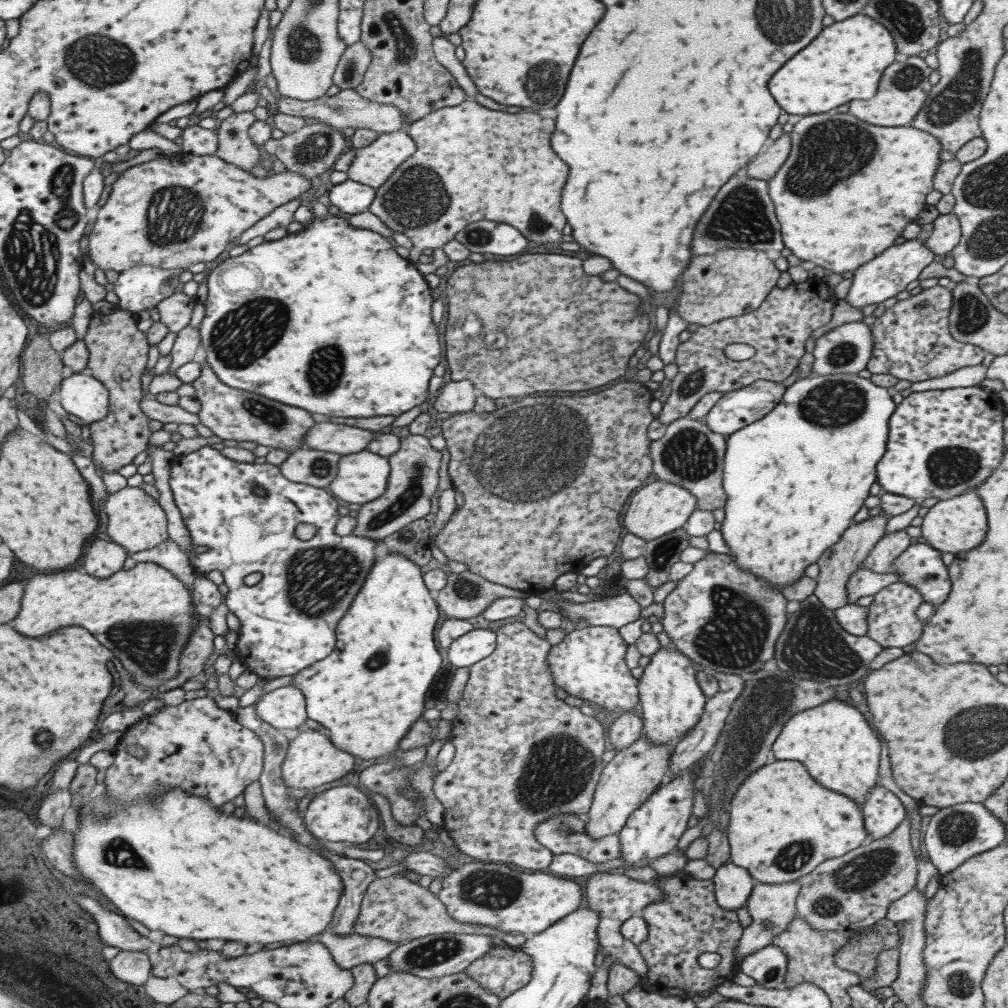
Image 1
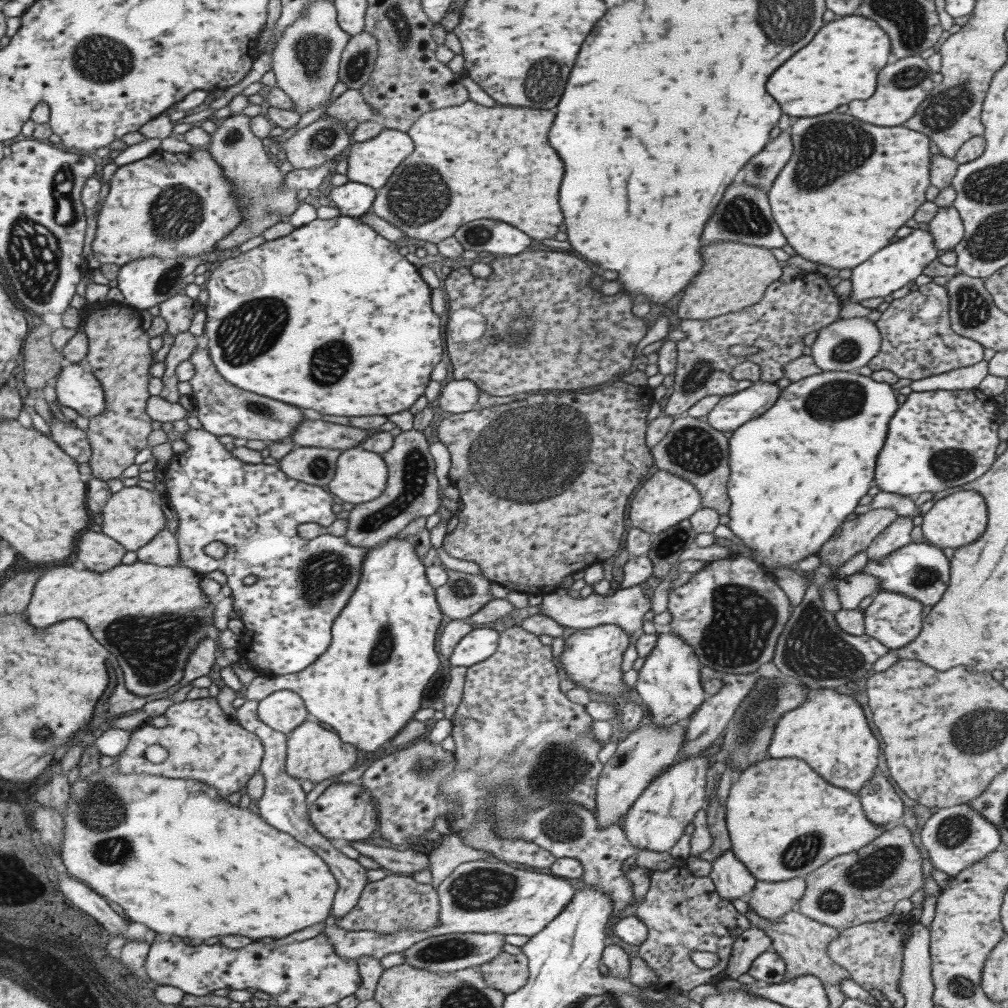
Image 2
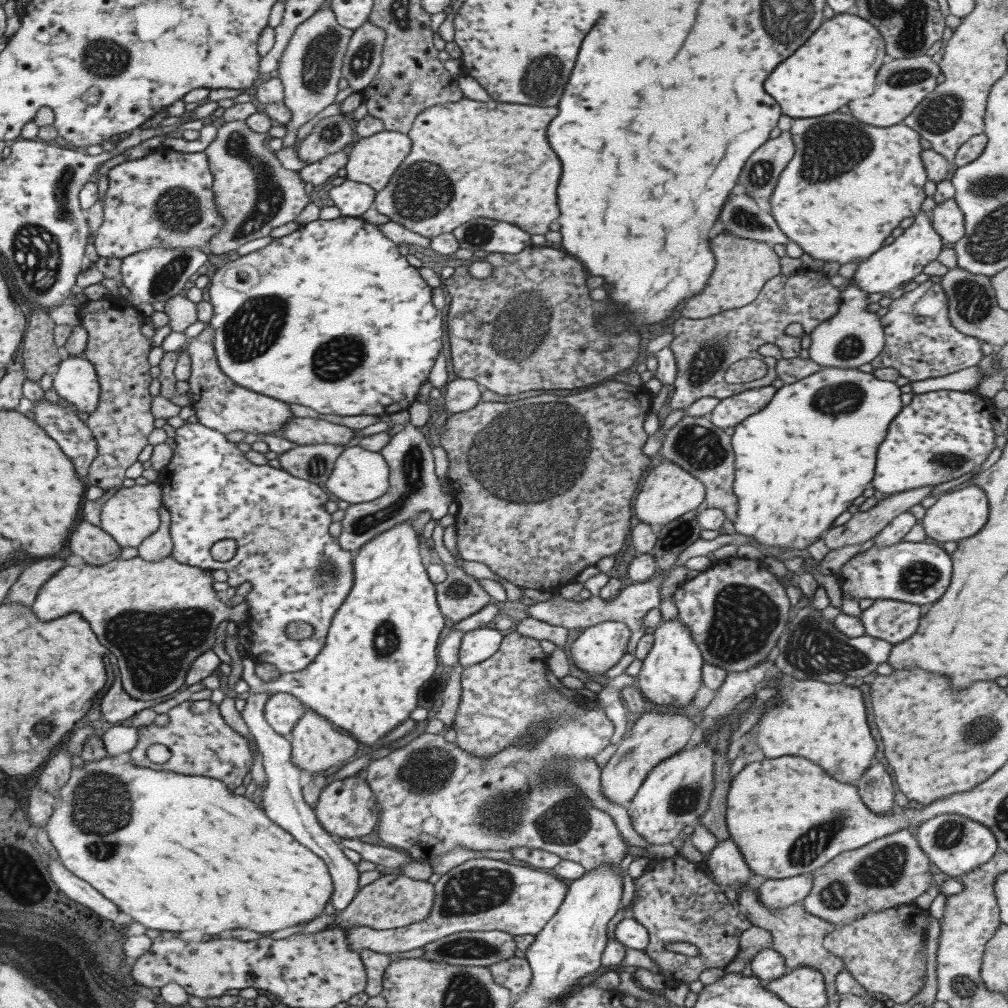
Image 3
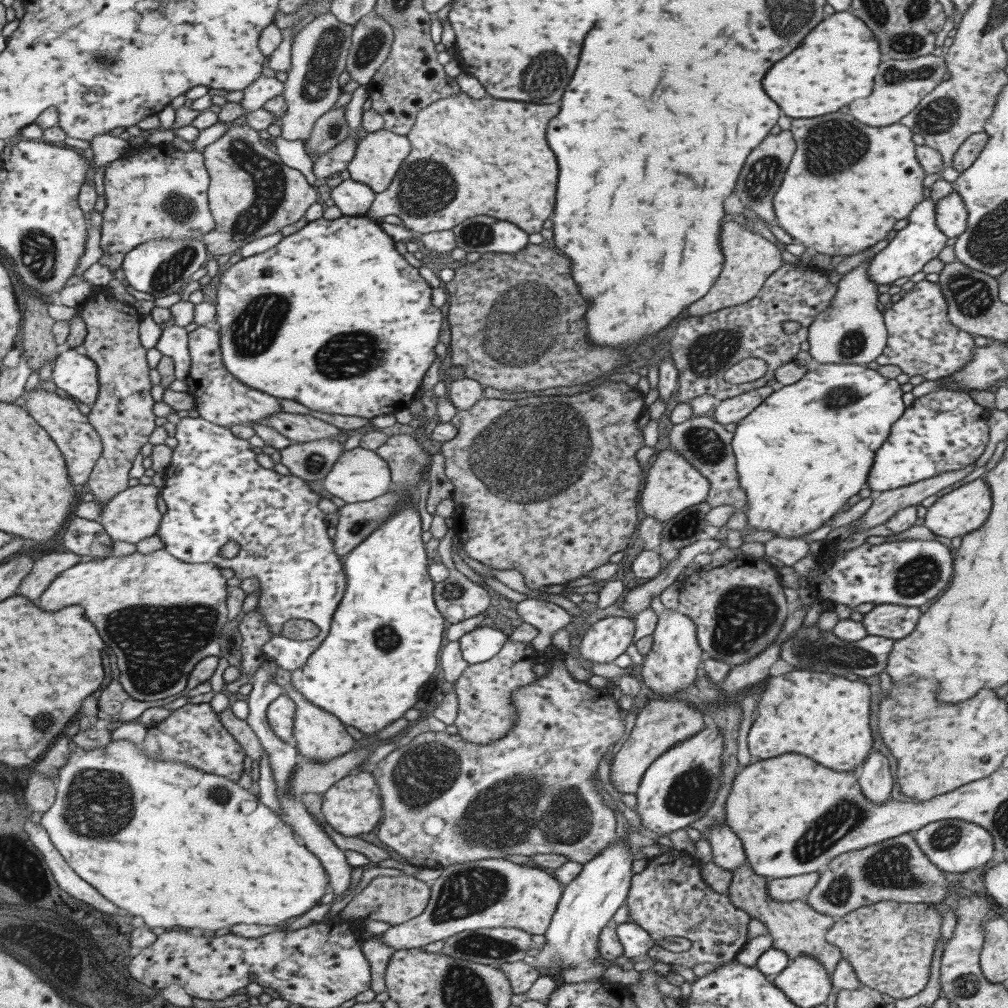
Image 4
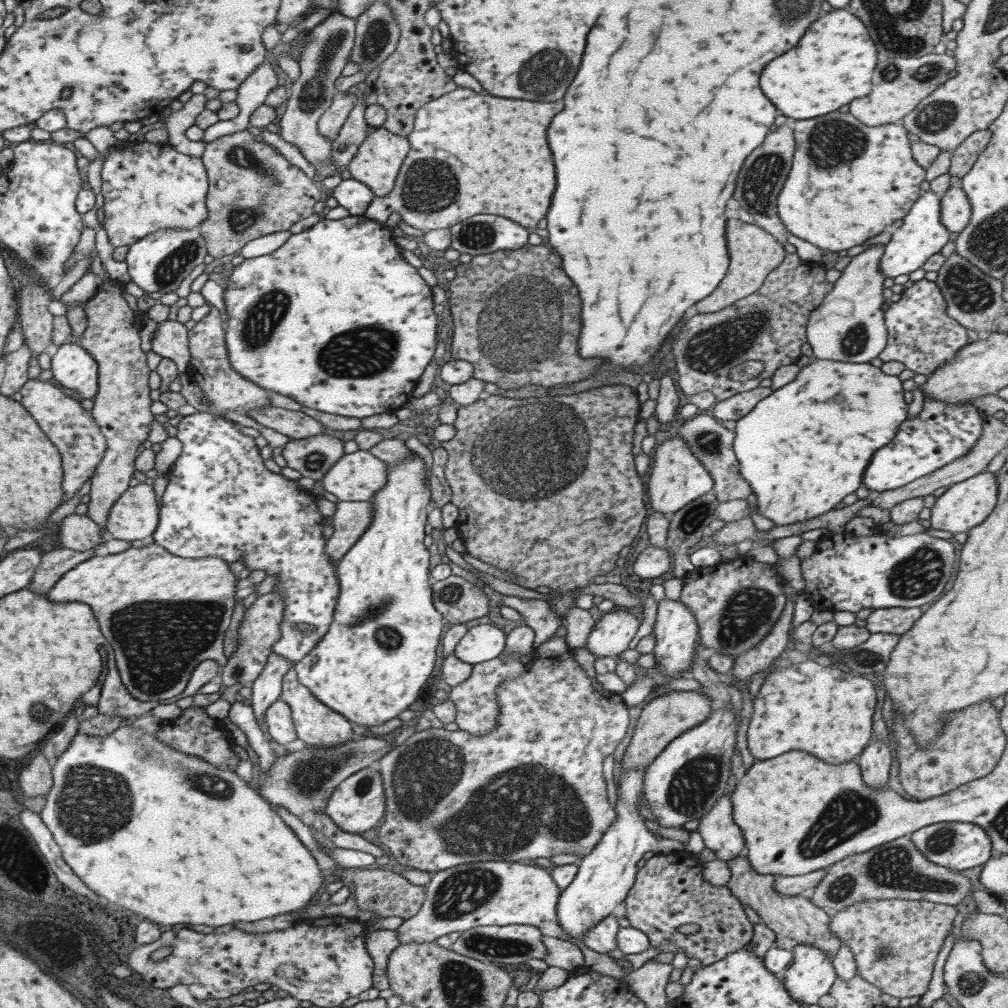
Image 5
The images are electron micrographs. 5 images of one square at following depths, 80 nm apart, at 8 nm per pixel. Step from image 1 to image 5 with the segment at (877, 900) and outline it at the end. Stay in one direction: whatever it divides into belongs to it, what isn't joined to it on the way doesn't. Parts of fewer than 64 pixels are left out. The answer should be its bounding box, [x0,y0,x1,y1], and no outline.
[810,835,971,917]

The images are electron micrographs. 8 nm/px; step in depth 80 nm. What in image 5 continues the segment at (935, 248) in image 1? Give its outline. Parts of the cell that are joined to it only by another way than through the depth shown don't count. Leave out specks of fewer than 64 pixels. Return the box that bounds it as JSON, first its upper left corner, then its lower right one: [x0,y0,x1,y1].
[940,185,970,232]

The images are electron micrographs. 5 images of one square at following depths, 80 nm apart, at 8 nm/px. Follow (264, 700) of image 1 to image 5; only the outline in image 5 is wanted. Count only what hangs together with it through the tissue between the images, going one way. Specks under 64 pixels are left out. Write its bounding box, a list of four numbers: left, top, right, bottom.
[263,698,297,747]

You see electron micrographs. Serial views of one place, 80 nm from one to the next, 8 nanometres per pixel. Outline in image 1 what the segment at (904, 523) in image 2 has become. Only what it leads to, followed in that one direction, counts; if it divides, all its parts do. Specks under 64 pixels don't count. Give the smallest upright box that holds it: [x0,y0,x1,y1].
[862,528,909,574]

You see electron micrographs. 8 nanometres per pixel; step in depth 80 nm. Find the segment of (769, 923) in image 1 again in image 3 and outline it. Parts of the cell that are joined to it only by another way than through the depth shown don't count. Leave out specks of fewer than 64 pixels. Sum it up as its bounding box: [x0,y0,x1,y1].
[724,874,813,972]

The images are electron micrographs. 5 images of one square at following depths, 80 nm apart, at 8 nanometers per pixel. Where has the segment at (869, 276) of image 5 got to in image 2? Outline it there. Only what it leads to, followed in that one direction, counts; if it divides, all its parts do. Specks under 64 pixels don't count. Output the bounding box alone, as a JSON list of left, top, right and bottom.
[810,317,881,372]

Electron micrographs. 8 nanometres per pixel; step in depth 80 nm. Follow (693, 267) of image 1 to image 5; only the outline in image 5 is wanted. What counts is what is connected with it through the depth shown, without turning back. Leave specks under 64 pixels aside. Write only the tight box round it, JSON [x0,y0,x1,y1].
[694,219,786,314]

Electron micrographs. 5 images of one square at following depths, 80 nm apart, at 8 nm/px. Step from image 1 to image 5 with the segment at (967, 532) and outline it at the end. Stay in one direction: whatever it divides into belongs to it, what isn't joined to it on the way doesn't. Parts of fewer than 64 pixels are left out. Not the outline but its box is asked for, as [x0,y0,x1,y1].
[929,470,997,534]

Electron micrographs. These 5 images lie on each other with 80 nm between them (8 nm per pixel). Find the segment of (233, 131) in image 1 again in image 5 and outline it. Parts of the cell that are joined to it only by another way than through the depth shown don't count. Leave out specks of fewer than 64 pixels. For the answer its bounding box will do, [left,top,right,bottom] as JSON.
[197,128,324,258]

